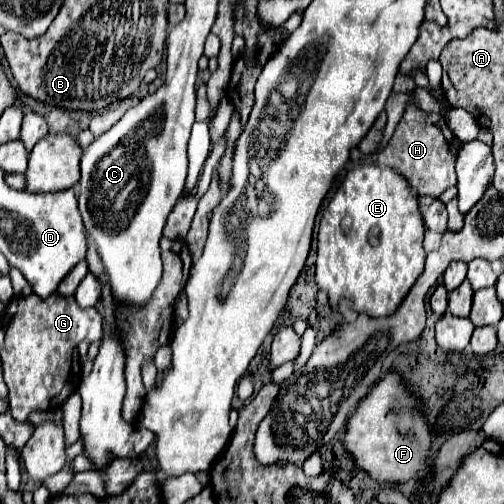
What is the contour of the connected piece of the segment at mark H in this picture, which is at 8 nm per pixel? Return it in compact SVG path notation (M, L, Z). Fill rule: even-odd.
M408 101L406 111L396 127L394 137L378 153L378 163L382 167L398 169L406 179L410 179L412 187L420 195L430 195L432 199L438 199L448 187L456 185L456 173L454 163L458 155L460 143L452 143L454 135L450 133L444 117L440 113L424 113L416 101Z

